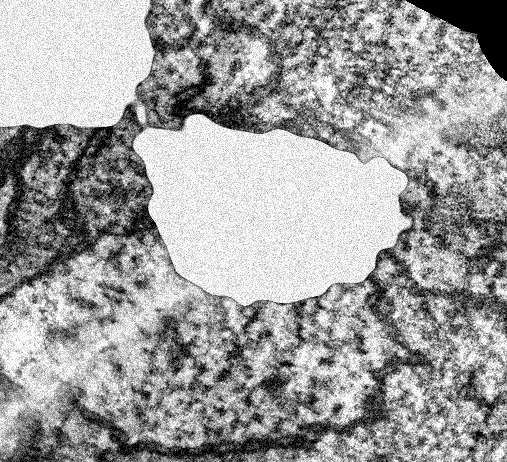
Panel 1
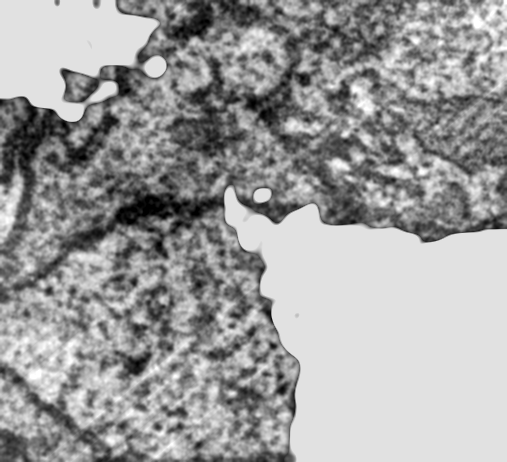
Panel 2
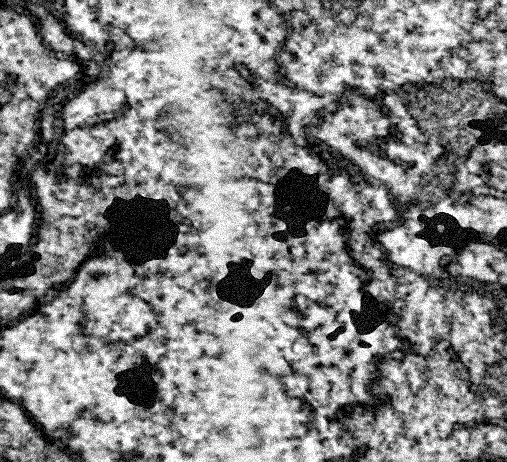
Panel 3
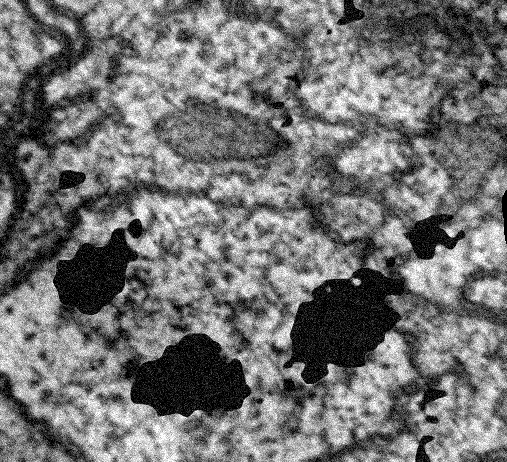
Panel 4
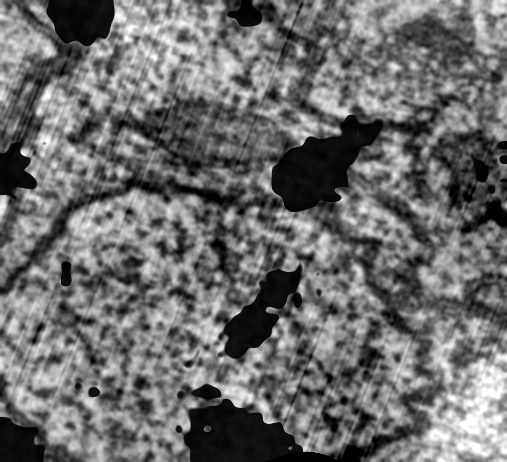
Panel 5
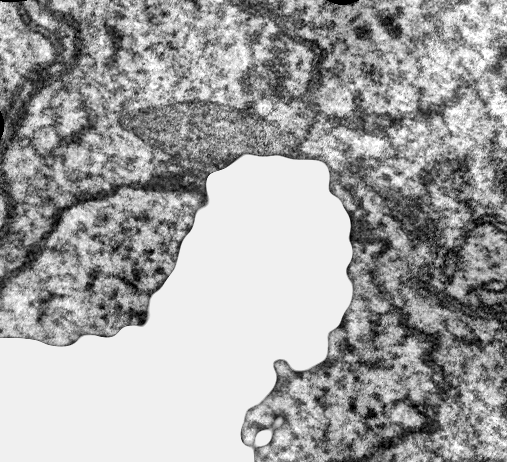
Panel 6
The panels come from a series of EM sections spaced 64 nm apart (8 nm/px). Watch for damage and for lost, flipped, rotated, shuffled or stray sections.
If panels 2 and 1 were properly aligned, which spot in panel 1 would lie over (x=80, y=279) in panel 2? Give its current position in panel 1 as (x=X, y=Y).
(x=69, y=286)

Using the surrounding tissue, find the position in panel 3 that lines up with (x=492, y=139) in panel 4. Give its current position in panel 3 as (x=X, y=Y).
(x=480, y=112)

